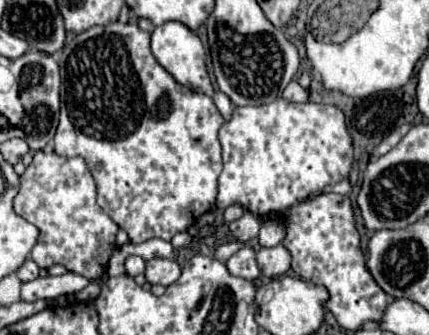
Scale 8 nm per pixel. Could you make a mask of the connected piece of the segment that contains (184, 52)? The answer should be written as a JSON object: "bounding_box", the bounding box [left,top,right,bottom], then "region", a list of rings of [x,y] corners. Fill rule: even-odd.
{"bounding_box":[151,21,233,121],"region":[[[169,21],[169,23],[163,23],[159,27],[155,27],[153,35],[151,35],[151,51],[155,55],[155,59],[181,83],[181,85],[187,85],[187,87],[197,87],[201,89],[203,93],[211,95],[216,107],[228,121],[233,115],[233,107],[230,99],[226,94],[221,91],[213,91],[213,85],[211,85],[211,79],[207,75],[207,67],[205,67],[205,49],[203,49],[203,43],[201,39],[195,35],[195,31],[191,31],[187,25],[179,23],[179,21]]]}

